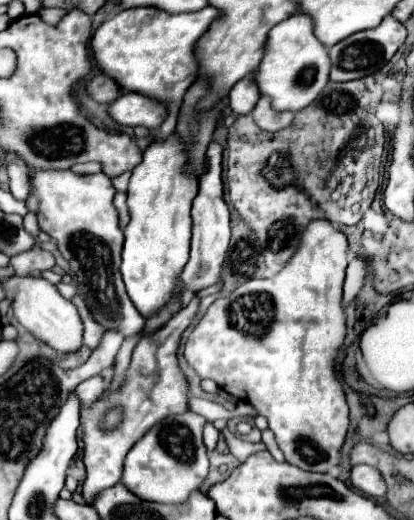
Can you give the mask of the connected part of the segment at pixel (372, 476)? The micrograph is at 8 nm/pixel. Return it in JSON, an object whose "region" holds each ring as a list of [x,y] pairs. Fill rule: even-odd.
{"region":[[[354,466],[350,472],[352,486],[370,498],[382,498],[386,494],[386,484],[382,474],[372,466]]]}

